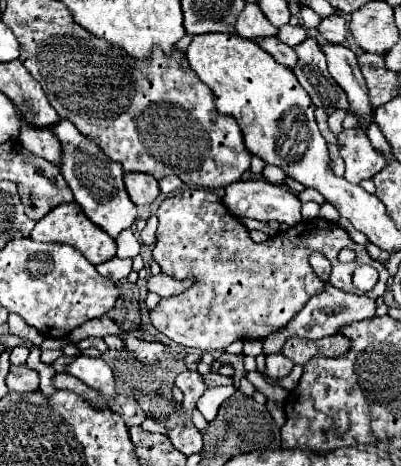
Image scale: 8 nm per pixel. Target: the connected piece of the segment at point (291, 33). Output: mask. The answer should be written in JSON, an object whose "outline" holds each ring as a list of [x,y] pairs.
{"outline":[[[285,24],[285,26],[281,26],[281,30],[279,30],[279,36],[277,36],[281,42],[285,42],[287,46],[297,46],[297,44],[301,44],[305,38],[307,38],[307,34],[305,34],[305,28],[303,26],[291,26],[291,24]]]}

